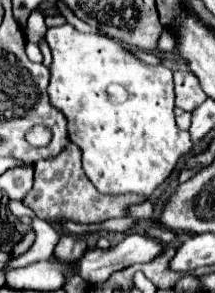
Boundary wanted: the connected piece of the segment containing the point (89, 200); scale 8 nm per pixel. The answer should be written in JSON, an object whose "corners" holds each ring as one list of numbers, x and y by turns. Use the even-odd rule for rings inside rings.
{"corners":[[69,143,59,155,49,157,49,159,41,159,35,165,37,165,37,168,34,168,33,186,31,191,27,193,27,197,23,197,23,205,33,209,37,213,37,217,45,219,59,233,60,239,55,247,54,257,65,261,65,263,77,261,88,246,84,238,70,238,67,229,61,225,61,221,95,225,95,223,103,223,107,219,127,217,129,207,145,203,145,197,135,195,135,193,127,193,127,195,99,193,95,189,95,185,91,185,91,181,87,179,83,169,79,167,81,165,81,151,73,143]]}

